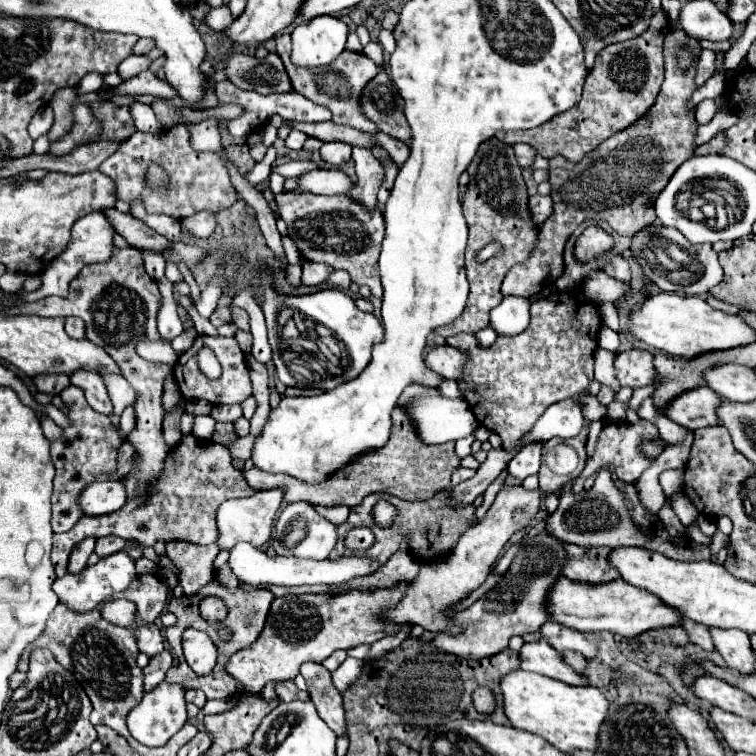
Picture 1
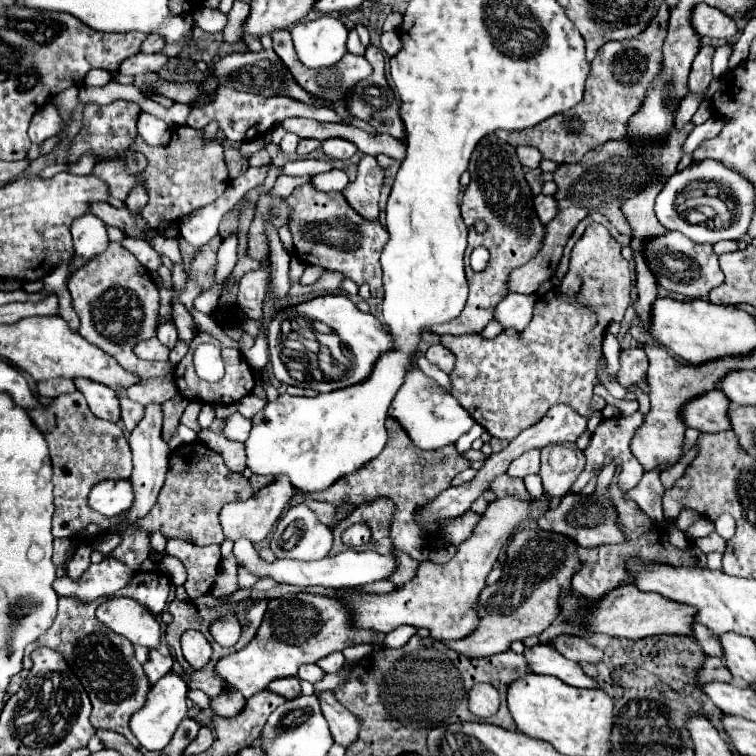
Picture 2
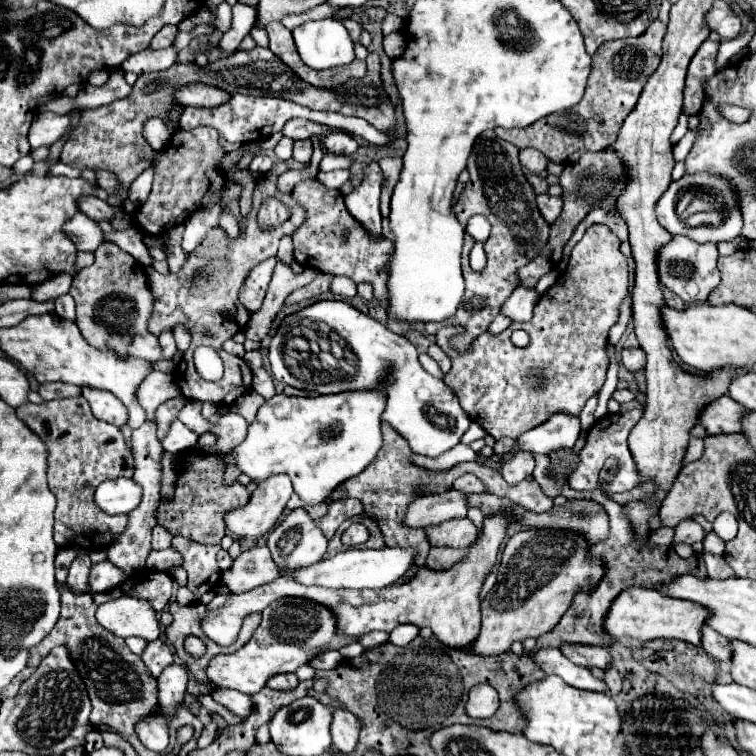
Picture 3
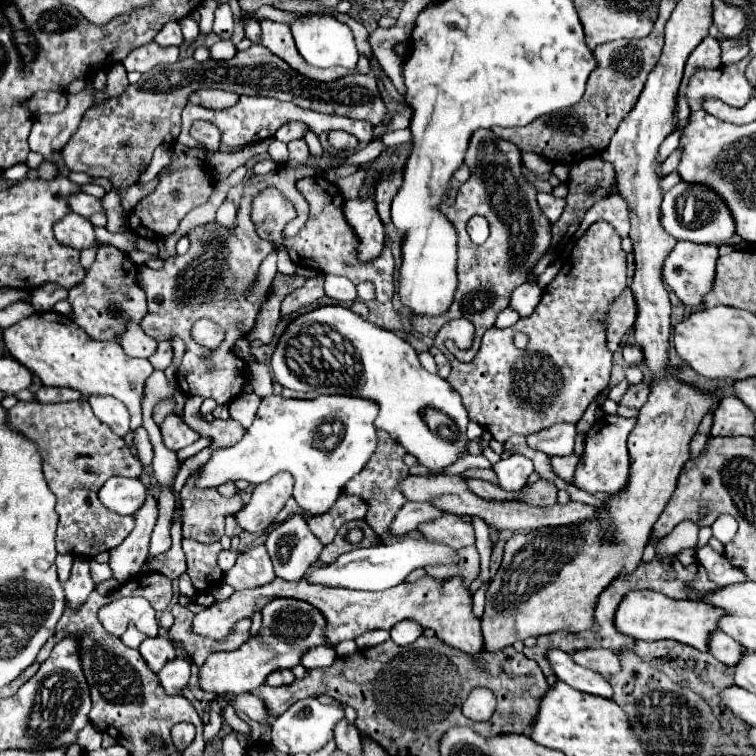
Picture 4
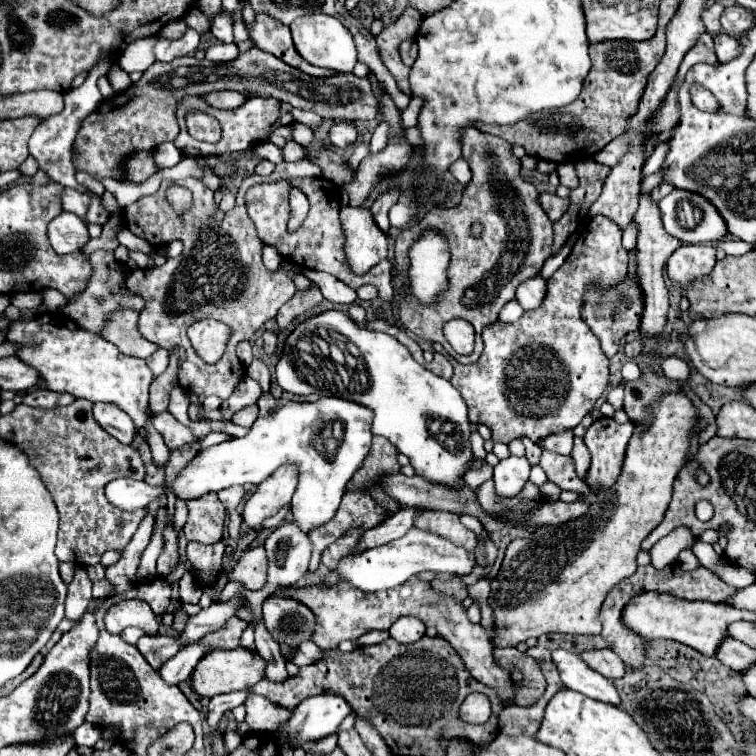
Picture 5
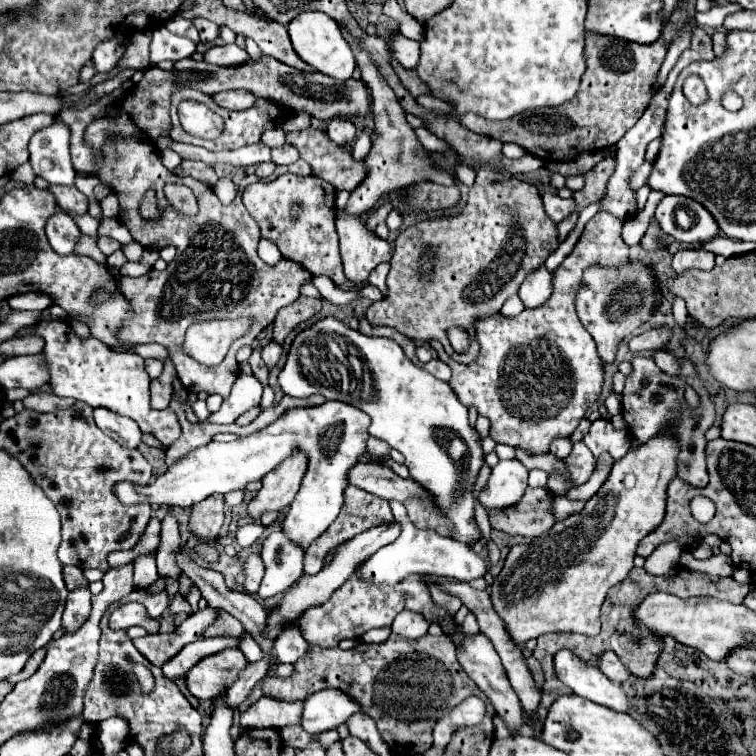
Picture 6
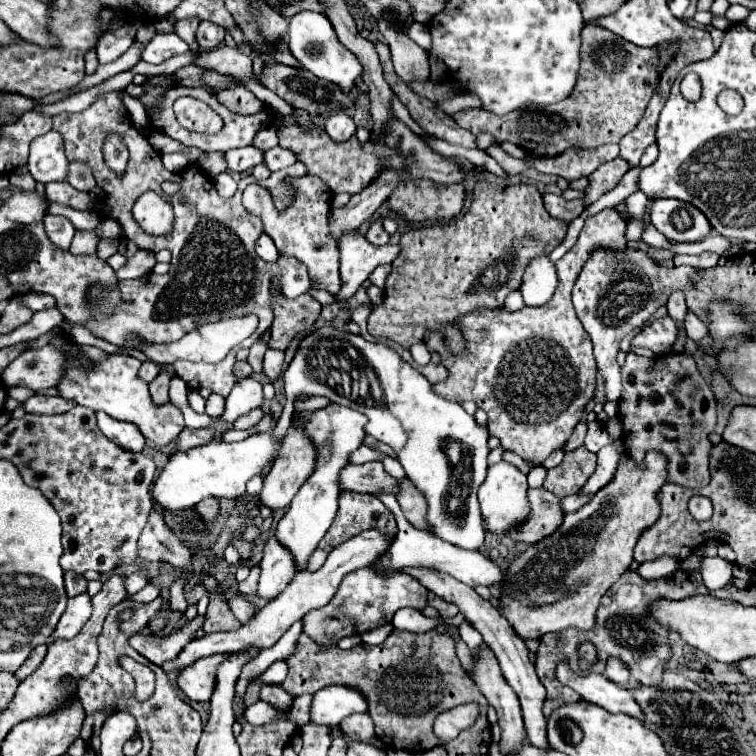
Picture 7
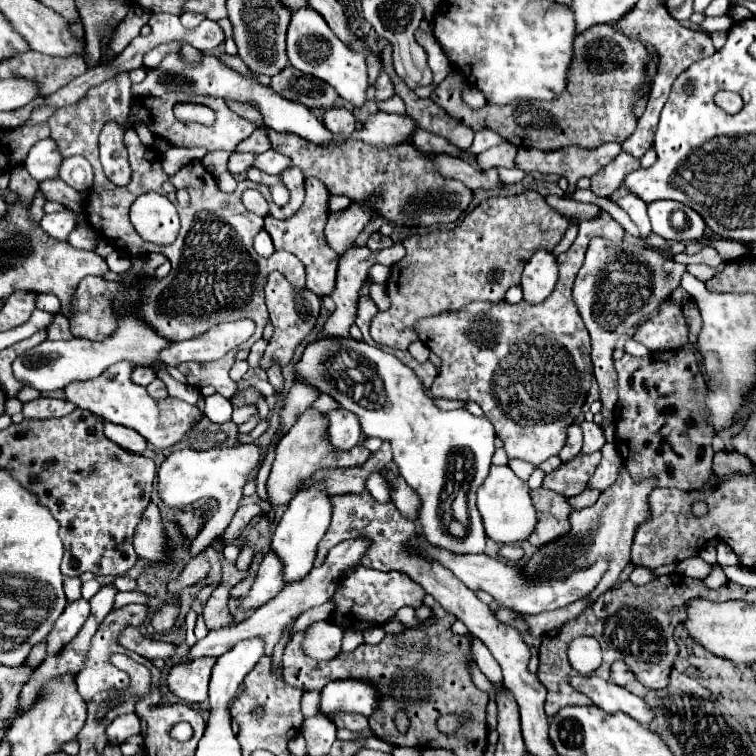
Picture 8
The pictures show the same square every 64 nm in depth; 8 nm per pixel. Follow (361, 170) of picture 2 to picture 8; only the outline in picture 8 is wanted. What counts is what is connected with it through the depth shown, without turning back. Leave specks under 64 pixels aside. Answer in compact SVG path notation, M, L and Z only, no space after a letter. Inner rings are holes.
M396 244L392 248L386 248L386 250L378 250L378 252L370 252L368 248L350 248L342 258L340 258L340 264L338 264L338 274L336 274L336 288L334 292L330 294L330 298L336 302L336 310L334 314L326 320L324 328L322 328L322 338L346 338L348 336L348 328L354 324L356 320L356 310L358 310L358 292L364 284L364 280L368 278L368 268L372 264L384 264L384 266L392 266L396 264L398 260L402 260L404 256L404 246L402 244Z

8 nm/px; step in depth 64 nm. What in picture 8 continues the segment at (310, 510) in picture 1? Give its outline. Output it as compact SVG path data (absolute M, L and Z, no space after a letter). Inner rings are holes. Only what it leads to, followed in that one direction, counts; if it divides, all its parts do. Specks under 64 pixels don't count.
M268 552L258 568L252 588L248 590L248 594L240 596L238 608L242 612L248 612L264 606L278 594L278 584L282 584L282 562L272 552Z

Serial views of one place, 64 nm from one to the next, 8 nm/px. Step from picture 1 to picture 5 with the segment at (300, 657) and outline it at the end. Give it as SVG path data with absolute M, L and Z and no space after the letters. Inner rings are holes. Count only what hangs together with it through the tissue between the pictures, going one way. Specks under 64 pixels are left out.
M268 598L264 602L264 622L278 642L298 644L310 640L314 616L304 604L290 604L290 598ZM246 648L214 650L214 652L206 654L194 668L192 688L196 690L196 694L200 694L204 698L212 698L216 694L226 694L226 692L232 692L238 688L248 688L264 678L264 666L266 666L266 662L258 654L252 654Z

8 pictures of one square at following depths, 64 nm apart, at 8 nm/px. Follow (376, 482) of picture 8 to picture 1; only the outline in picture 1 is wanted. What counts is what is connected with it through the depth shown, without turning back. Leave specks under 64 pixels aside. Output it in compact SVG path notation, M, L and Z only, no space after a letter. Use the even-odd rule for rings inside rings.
M240 542L232 548L230 552L230 560L228 560L230 568L234 570L236 578L240 580L240 584L282 584L282 586L304 586L304 584L326 584L326 586L338 586L344 584L352 578L358 576L368 576L380 570L380 562L376 558L370 556L340 556L336 560L302 560L302 558L284 558L284 556L276 556L270 558L266 556L262 550L254 548L248 542Z

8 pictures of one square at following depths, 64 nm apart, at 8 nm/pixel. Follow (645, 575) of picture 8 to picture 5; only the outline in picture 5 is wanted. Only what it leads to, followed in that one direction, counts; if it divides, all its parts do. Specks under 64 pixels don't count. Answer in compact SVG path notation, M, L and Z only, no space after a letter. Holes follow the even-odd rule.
M676 528L674 532L670 532L668 536L664 536L652 550L650 550L650 558L652 558L652 566L658 568L666 568L670 564L674 564L678 560L678 554L684 548L690 548L694 544L694 536L688 528Z

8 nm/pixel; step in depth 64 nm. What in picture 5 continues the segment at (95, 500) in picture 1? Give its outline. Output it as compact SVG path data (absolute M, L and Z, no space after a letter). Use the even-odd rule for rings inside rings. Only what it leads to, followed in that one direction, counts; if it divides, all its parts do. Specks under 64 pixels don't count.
M264 392L258 400L258 420L244 438L232 438L228 442L200 450L170 484L164 482L162 486L146 486L146 482L140 480L118 478L106 486L108 500L116 508L134 510L146 508L152 500L172 490L176 498L188 502L230 486L258 484L266 480L266 476L270 476L278 466L296 464L300 474L291 500L290 522L298 524L304 534L318 528L320 524L324 526L336 514L348 480L362 466L362 460L370 452L370 424L374 414L368 408L342 398L320 398L318 402L304 404L288 402L276 412L270 412L276 402L278 400L270 392Z

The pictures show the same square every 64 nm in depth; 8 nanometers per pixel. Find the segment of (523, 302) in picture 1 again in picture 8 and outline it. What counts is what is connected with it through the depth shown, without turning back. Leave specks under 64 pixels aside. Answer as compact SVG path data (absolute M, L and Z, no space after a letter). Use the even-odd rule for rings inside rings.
M538 250L532 260L526 262L522 272L522 288L524 300L530 304L538 304L554 290L558 280L558 264L556 256L548 250Z

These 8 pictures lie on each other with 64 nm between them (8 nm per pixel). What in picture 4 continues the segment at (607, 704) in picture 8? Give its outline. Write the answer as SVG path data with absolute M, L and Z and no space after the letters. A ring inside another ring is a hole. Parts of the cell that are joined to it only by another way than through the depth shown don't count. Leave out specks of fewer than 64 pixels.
M550 650L548 660L550 660L558 680L566 682L568 686L572 686L572 688L576 688L580 692L592 694L592 696L612 698L614 690L612 690L610 682L602 674L592 672L592 670L576 664L570 654L566 654L562 650Z

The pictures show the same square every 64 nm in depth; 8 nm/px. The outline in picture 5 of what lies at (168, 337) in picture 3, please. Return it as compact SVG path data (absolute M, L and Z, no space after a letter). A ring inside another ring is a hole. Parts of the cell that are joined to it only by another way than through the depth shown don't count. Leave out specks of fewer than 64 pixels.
M160 348L154 356L146 358L146 364L148 364L148 368L152 370L154 376L160 376L168 366L168 352L164 348Z

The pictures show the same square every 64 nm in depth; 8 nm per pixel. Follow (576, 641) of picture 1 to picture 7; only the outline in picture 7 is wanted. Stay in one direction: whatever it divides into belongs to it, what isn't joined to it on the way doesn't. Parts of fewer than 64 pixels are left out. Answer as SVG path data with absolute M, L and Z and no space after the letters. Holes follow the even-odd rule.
M610 660L610 664L606 664L606 678L622 686L622 684L628 682L630 670L628 670L626 664L622 664L620 660Z

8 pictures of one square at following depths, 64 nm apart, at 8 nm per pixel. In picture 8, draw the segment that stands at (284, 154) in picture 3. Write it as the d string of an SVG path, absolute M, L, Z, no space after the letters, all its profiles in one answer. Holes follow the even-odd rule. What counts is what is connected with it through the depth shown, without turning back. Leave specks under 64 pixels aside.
M232 154L228 160L228 172L242 174L246 168L252 166L252 160L254 160L252 154Z

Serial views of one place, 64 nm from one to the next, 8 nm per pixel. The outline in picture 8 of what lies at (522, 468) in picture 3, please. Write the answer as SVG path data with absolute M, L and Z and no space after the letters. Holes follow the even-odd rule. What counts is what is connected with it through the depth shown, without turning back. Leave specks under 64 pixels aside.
M494 466L490 468L488 478L476 492L476 506L484 522L486 536L494 542L508 544L508 542L524 542L536 528L536 510L530 500L530 488L524 480L520 480L508 466Z

